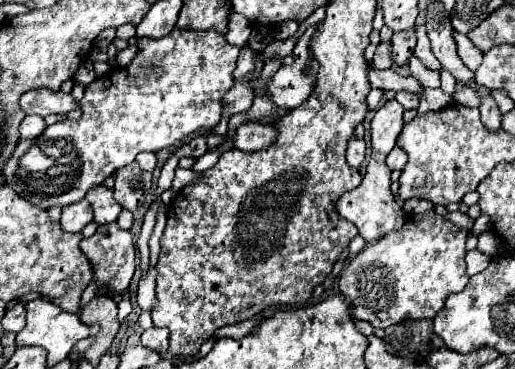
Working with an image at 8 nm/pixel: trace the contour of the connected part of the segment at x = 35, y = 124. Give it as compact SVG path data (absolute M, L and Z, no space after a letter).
M27 115L19 125L19 139L35 139L45 129L45 121L39 115Z

